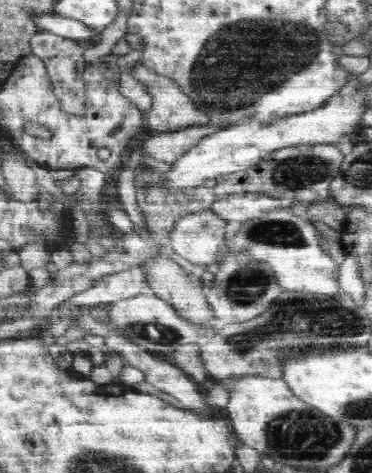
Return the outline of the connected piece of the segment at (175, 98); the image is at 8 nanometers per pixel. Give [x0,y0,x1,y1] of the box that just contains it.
[130,61,212,133]

